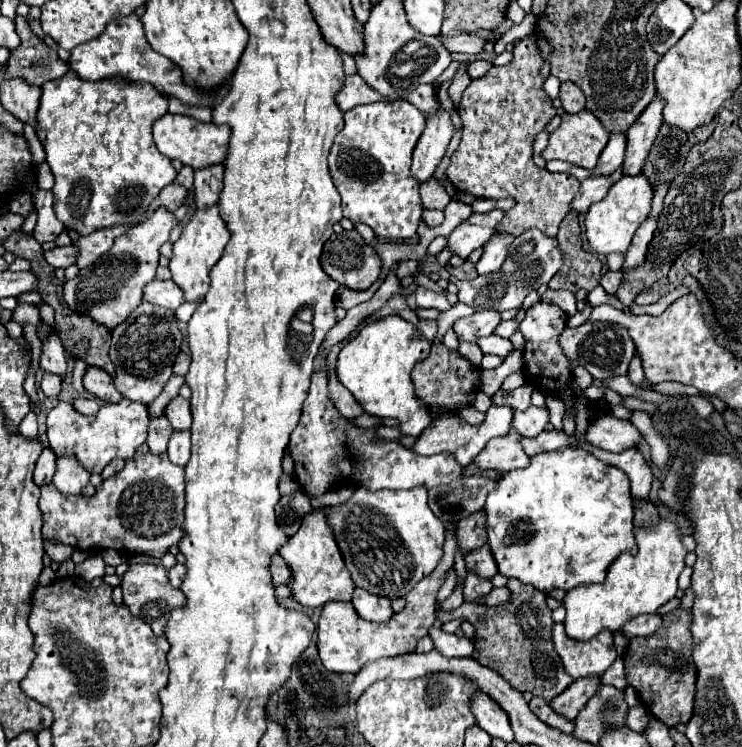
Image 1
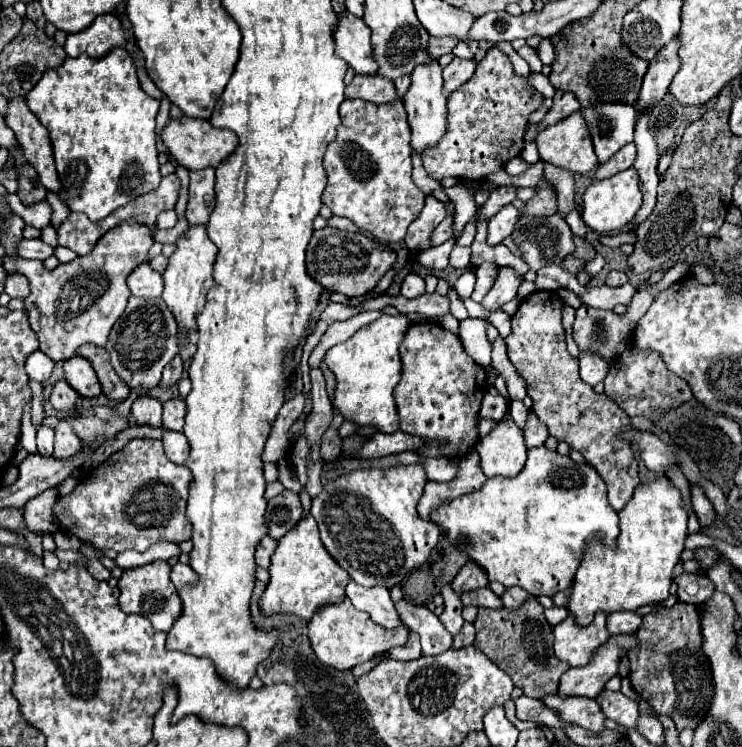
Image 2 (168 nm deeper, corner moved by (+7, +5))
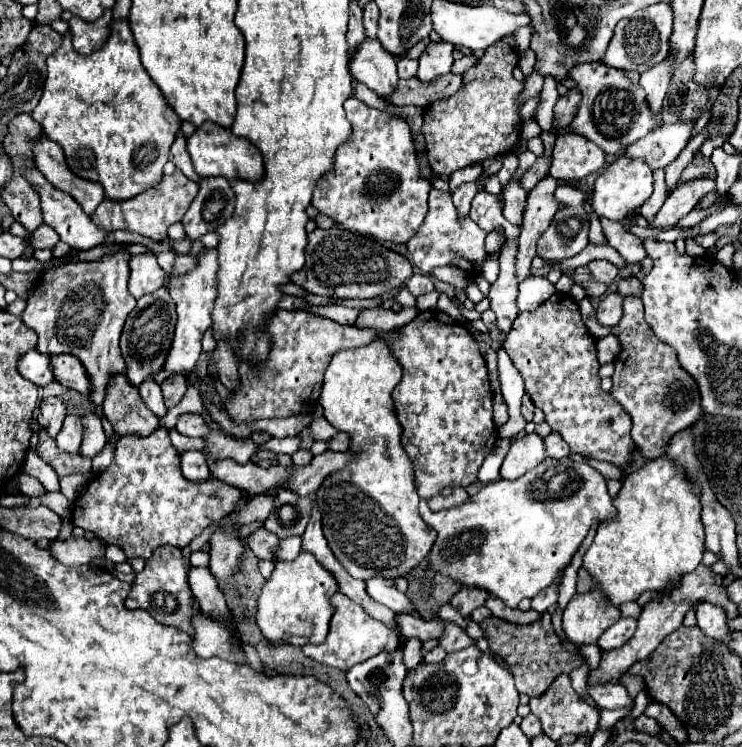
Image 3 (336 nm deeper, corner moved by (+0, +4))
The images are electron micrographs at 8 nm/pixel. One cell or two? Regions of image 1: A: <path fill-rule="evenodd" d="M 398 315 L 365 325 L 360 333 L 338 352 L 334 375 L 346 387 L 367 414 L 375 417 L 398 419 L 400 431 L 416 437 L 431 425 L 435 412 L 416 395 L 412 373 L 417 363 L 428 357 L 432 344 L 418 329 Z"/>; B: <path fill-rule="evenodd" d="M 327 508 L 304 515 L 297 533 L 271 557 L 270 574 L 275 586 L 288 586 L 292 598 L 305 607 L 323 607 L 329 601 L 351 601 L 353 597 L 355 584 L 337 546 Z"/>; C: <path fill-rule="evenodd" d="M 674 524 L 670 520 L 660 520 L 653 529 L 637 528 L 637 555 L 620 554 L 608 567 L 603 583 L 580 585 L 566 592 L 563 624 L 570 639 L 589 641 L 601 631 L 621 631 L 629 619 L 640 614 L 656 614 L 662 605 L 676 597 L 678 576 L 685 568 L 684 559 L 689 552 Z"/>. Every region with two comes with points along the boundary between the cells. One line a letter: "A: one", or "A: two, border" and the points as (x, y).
A: one
B: two, border (278, 553), (287, 564), (291, 573), (288, 585)
C: one

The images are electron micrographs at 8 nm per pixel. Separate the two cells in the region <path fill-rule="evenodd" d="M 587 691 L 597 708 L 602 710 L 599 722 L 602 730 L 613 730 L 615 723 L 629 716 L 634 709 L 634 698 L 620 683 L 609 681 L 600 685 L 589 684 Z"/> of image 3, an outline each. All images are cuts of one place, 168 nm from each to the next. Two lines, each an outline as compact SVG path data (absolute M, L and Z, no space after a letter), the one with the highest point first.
M609 681L608 683L594 685L589 684L587 693L596 702L600 710L629 710L634 709L634 698L630 696L626 687L620 683Z
M603 710L599 728L602 730L613 730L615 723L626 716L629 716L629 713L629 710Z

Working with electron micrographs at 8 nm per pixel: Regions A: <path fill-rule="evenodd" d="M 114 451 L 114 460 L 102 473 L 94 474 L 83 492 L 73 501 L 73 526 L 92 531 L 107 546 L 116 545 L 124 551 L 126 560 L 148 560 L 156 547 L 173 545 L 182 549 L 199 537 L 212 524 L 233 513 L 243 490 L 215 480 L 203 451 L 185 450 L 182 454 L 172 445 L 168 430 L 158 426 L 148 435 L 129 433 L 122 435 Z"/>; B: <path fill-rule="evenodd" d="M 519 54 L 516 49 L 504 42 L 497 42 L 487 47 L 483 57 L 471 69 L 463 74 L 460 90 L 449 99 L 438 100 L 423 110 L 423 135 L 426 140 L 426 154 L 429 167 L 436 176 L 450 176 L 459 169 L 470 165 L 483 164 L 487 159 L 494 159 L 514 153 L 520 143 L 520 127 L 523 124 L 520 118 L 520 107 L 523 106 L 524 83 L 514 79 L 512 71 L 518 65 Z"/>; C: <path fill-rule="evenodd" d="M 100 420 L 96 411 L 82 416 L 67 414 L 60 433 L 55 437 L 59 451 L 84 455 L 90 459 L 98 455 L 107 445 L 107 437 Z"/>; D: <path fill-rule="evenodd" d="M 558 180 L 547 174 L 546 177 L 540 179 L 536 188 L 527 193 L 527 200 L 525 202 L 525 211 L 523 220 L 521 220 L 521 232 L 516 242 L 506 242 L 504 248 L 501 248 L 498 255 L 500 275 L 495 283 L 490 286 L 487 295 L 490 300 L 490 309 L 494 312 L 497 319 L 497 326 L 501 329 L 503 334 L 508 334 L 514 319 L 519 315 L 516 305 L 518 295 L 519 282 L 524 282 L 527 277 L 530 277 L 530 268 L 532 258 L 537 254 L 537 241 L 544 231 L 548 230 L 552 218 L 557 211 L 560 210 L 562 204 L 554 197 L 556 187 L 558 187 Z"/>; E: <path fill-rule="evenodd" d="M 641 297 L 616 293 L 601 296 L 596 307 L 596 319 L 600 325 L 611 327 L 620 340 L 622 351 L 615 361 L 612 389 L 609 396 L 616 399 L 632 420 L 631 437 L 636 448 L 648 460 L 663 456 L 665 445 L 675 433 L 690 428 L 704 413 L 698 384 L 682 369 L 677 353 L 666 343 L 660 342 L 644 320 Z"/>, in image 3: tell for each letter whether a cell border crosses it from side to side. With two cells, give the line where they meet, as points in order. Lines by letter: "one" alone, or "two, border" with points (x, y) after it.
A: two, border (180, 453), (178, 458), (179, 466), (185, 478), (199, 481), (211, 477)
B: one
C: two, border (81, 416), (82, 440), (79, 453)
D: two, border (516, 241), (514, 275), (518, 282)
E: two, border (623, 296), (622, 315), (615, 327)

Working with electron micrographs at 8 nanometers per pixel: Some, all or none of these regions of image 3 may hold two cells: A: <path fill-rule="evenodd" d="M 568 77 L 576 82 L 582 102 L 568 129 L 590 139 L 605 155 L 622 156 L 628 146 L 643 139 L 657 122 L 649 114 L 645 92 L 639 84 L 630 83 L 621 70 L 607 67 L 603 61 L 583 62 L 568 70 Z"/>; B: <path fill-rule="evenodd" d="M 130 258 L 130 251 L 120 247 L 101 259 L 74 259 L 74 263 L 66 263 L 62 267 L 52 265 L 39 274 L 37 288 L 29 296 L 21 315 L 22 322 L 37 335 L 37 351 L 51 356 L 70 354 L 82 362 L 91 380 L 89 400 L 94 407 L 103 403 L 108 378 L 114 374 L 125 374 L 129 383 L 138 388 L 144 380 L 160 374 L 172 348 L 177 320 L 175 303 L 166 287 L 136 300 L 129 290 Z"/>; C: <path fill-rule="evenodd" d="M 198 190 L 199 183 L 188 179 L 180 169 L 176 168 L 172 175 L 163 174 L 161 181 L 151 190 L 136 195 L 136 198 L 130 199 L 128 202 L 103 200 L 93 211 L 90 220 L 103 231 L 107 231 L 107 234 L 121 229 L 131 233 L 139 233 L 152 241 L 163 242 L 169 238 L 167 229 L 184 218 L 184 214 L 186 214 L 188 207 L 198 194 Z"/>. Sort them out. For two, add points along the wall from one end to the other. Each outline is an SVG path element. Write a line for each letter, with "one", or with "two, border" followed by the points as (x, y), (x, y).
A: one
B: two, border (137, 300), (135, 306), (125, 319), (118, 339), (125, 373)
C: one

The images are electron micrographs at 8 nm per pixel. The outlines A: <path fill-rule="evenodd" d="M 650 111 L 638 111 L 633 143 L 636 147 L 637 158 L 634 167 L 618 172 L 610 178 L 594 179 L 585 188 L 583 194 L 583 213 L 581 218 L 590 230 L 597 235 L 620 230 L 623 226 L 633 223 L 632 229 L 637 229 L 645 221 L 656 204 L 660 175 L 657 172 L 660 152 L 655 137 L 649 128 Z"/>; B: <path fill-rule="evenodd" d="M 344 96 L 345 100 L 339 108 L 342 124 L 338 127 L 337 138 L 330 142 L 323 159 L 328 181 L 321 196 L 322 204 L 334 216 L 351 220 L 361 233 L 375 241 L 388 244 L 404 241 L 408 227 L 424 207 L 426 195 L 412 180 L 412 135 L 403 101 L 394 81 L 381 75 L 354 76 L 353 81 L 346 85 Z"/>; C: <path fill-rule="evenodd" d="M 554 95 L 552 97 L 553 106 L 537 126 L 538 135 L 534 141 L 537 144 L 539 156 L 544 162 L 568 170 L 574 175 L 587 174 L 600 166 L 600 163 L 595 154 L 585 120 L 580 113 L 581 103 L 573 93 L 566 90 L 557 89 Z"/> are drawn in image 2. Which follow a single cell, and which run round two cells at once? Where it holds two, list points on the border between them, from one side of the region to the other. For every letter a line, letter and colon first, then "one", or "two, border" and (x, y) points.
A: two, border (634, 167), (639, 178), (641, 204), (637, 209), (633, 222)
B: two, border (400, 98), (387, 103), (375, 103), (350, 97), (345, 99)
C: two, border (579, 111), (571, 113), (538, 133)

